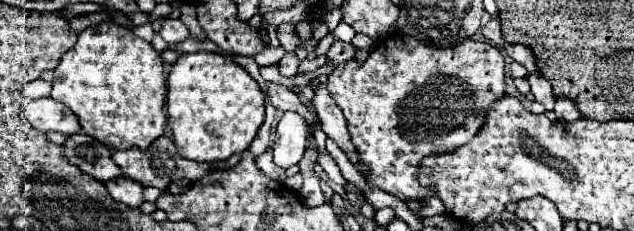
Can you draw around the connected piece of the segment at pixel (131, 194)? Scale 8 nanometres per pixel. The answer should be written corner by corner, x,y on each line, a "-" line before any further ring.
114,178
104,182
106,190
110,192
110,196
130,208
138,208
144,200
142,200
142,184
130,180
130,178

